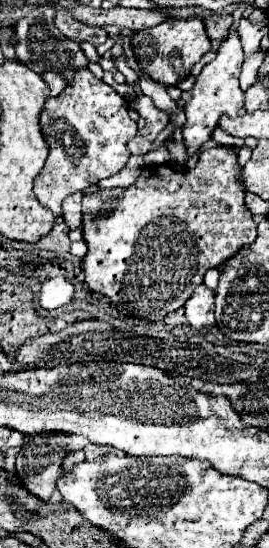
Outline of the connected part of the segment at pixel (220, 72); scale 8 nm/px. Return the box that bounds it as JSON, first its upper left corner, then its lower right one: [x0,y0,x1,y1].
[183,31,243,155]

